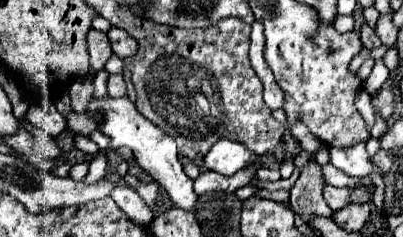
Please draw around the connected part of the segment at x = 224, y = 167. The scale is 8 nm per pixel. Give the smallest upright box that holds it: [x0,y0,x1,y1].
[202,140,256,176]

